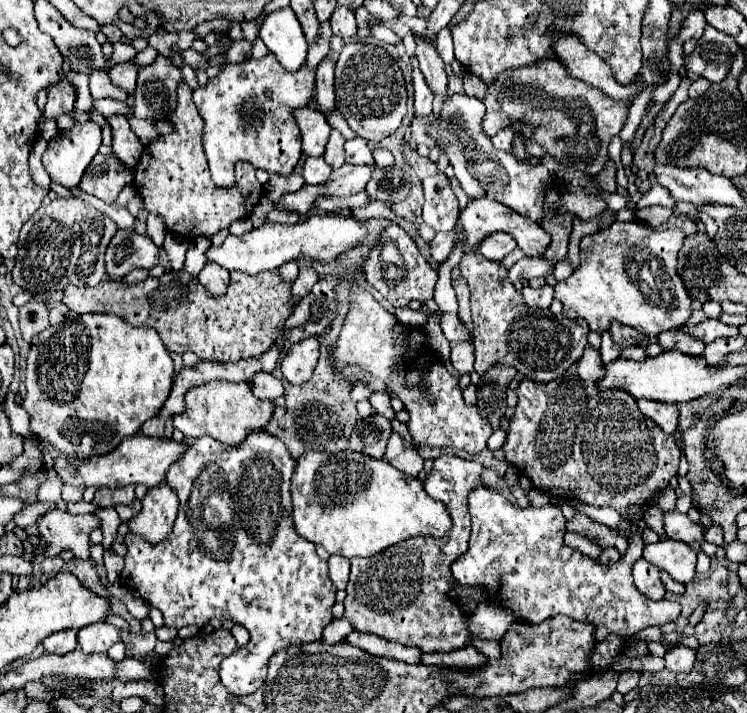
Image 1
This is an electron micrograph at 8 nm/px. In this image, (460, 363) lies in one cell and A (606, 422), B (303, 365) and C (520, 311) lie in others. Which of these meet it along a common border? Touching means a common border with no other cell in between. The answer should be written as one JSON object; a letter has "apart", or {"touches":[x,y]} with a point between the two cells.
{"A":"apart","B":"apart","C":{"touches":[473,356]}}

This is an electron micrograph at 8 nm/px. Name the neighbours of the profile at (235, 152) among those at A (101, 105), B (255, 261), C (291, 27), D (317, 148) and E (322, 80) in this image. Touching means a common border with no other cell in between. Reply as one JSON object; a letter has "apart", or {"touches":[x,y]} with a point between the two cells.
{"A":"apart","B":"apart","C":{"touches":[282,66]},"D":{"touches":[297,126]},"E":{"touches":[314,84]}}

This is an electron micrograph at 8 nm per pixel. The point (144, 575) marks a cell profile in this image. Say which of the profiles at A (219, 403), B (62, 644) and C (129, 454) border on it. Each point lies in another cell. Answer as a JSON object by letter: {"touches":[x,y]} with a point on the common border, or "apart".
{"A":{"touches":[224,442]},"B":"apart","C":{"touches":[177,461]}}

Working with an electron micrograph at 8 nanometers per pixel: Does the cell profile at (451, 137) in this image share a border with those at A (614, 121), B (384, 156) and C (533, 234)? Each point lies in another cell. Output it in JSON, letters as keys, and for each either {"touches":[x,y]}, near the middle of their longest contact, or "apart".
{"A":{"touches":[482,120]},"B":"apart","C":{"touches":[509,207]}}

